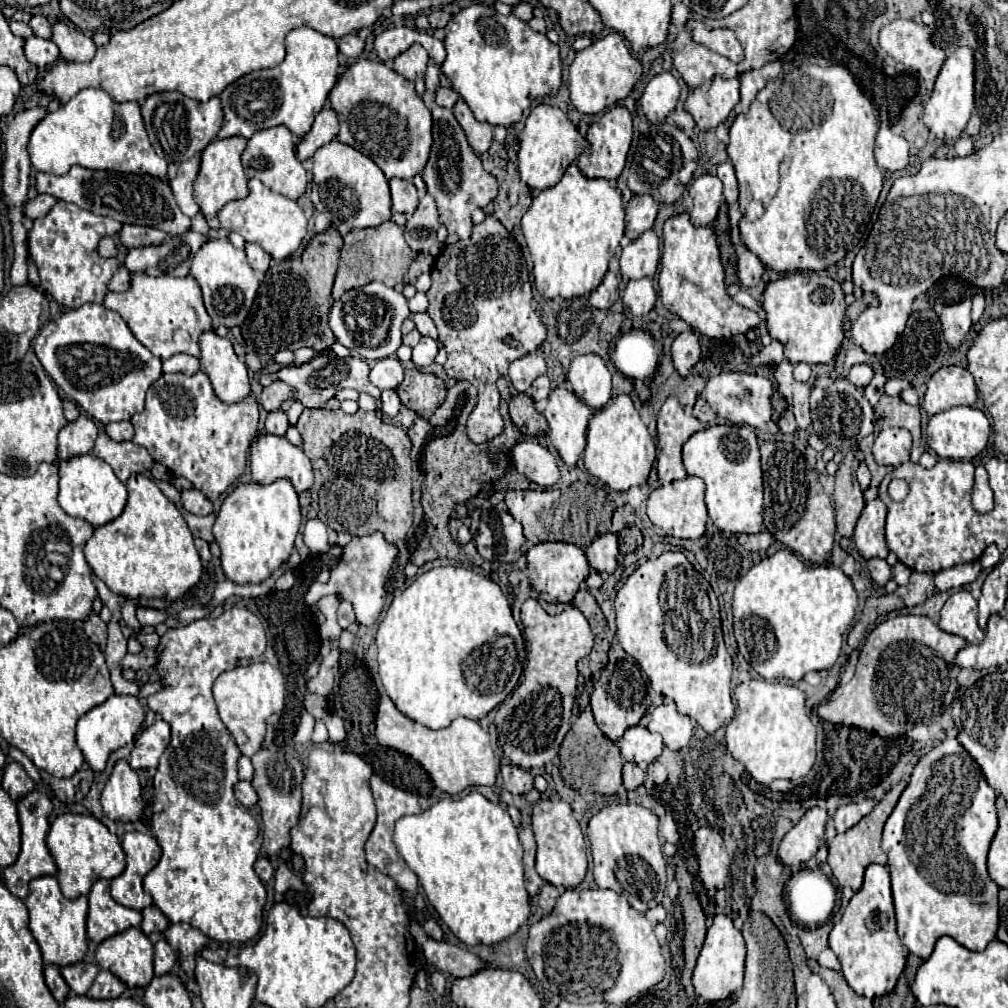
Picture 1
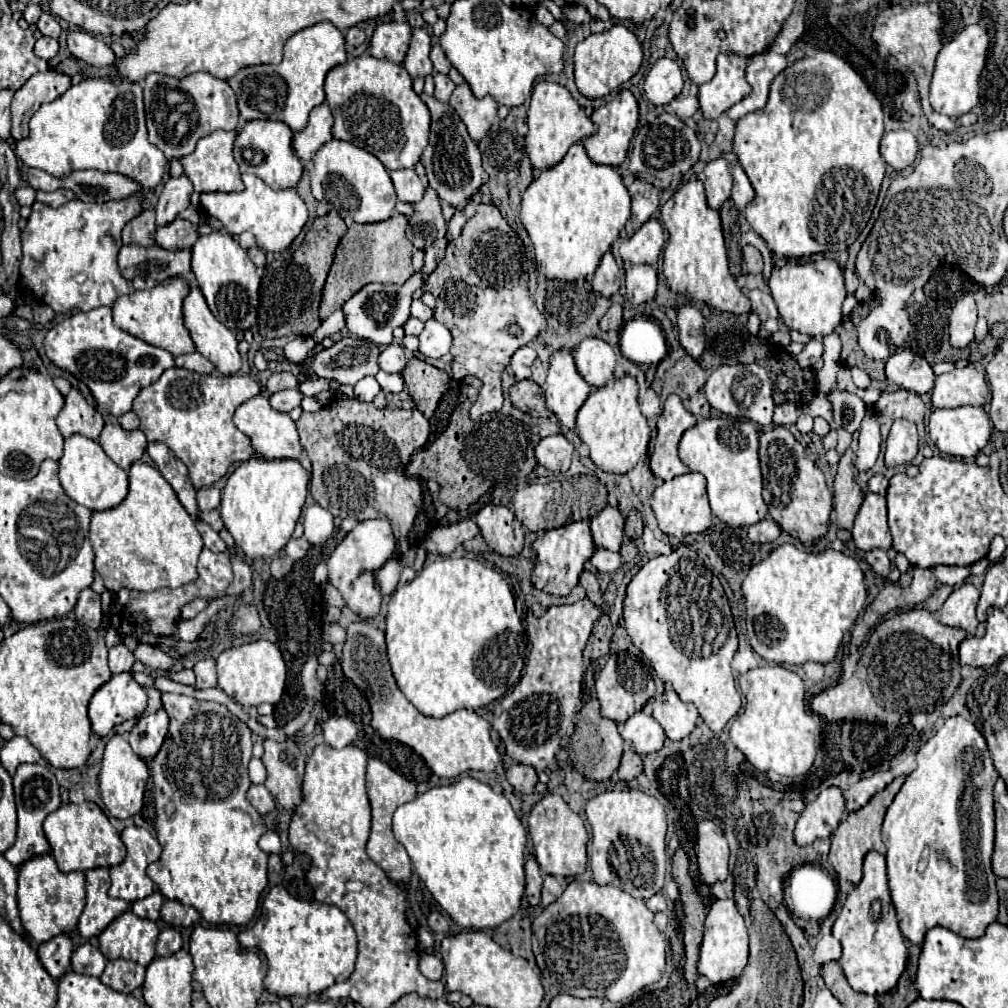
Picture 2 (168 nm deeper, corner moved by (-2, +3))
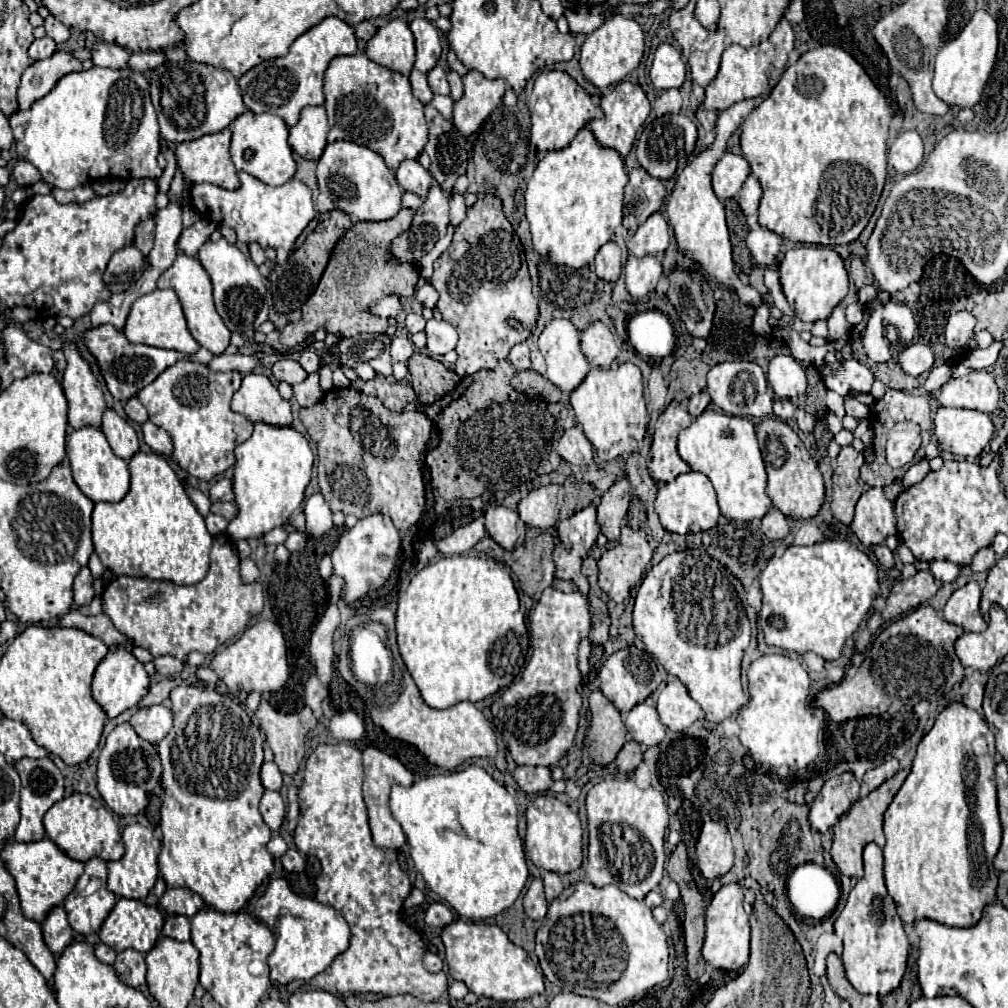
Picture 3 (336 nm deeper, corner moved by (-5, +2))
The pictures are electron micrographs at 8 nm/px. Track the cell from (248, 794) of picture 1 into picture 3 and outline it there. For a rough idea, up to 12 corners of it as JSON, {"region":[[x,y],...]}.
{"region":[[266,790],[260,802],[272,832],[284,824],[286,808],[278,792]]}

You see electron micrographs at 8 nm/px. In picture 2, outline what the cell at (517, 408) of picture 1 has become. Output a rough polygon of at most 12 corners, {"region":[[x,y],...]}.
{"region":[[529,379],[511,385],[513,405],[531,417],[551,417],[543,389]]}

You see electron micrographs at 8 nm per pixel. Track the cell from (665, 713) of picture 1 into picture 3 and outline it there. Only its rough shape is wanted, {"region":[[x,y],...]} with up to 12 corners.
{"region":[[672,678],[656,708],[662,724],[686,730],[702,716],[686,686]]}

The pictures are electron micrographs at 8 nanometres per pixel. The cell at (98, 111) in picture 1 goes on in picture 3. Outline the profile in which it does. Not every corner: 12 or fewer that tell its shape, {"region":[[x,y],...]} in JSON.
{"region":[[144,74],[62,76],[8,118],[52,188],[158,180]]}

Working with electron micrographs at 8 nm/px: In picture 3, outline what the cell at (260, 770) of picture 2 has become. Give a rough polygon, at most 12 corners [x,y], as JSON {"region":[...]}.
{"region":[[274,762],[260,772],[266,790],[282,788],[282,772]]}

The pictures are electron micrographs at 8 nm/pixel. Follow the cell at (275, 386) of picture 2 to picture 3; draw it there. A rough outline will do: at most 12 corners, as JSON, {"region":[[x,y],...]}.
{"region":[[292,356],[280,358],[272,366],[276,382],[296,384],[308,372]]}

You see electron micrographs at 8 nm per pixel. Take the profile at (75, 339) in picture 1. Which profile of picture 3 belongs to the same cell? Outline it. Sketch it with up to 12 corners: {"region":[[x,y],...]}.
{"region":[[112,326],[82,338],[96,356],[110,394],[126,402],[182,358],[196,354],[130,344]]}

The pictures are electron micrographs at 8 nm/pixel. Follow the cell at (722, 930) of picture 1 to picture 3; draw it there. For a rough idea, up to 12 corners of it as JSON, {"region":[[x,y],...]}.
{"region":[[724,884],[706,908],[702,956],[714,968],[748,962],[742,886]]}

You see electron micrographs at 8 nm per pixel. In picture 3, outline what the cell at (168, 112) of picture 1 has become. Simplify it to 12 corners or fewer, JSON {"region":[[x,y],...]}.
{"region":[[192,60],[150,72],[166,142],[224,130],[238,80]]}

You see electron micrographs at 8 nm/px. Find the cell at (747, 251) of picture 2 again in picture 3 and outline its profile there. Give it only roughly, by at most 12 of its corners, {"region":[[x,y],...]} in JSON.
{"region":[[768,228],[752,230],[746,244],[760,266],[770,266],[782,236]]}

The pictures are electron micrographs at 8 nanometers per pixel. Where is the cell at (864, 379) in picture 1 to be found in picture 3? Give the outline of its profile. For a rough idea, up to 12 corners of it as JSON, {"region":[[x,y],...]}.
{"region":[[846,360],[826,386],[838,394],[870,392],[874,374],[856,360]]}

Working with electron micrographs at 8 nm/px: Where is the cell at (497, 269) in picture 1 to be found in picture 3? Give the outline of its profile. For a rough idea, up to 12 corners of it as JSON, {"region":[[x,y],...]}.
{"region":[[480,196],[434,262],[460,378],[536,326],[524,248]]}

